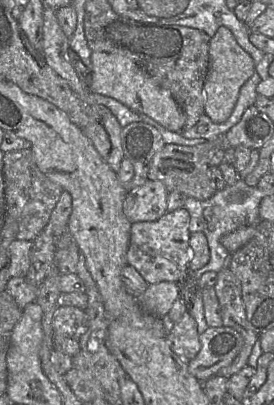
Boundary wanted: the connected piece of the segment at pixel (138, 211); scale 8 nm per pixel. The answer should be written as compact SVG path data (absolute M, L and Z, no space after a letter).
M149 179L144 185L127 193L124 200L124 214L131 223L156 221L168 212L168 195L169 191L163 182Z

